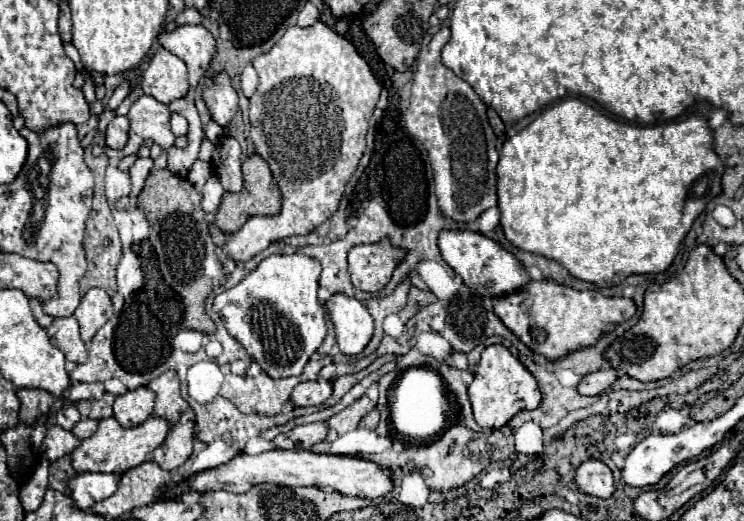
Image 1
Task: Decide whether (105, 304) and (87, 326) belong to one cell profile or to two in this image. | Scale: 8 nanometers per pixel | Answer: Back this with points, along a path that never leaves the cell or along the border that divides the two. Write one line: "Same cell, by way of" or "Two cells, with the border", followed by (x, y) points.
Same cell, by way of (93, 313)

